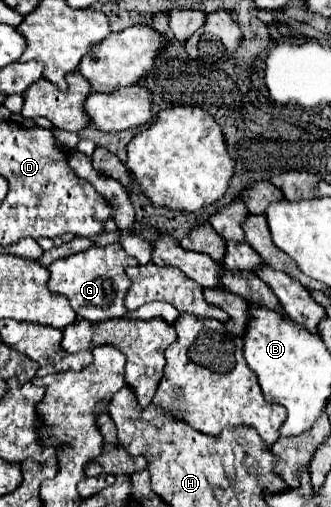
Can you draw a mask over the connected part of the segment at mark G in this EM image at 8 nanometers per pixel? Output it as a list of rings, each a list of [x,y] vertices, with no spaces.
[[[111,243],[105,247],[91,247],[87,251],[53,261],[47,267],[51,273],[47,285],[53,293],[65,295],[71,307],[83,319],[97,323],[97,321],[105,321],[113,317],[123,317],[127,313],[123,299],[127,289],[131,287],[131,279],[125,273],[125,267],[129,265],[137,265],[137,259],[129,257],[125,249],[119,247],[119,243]]]

